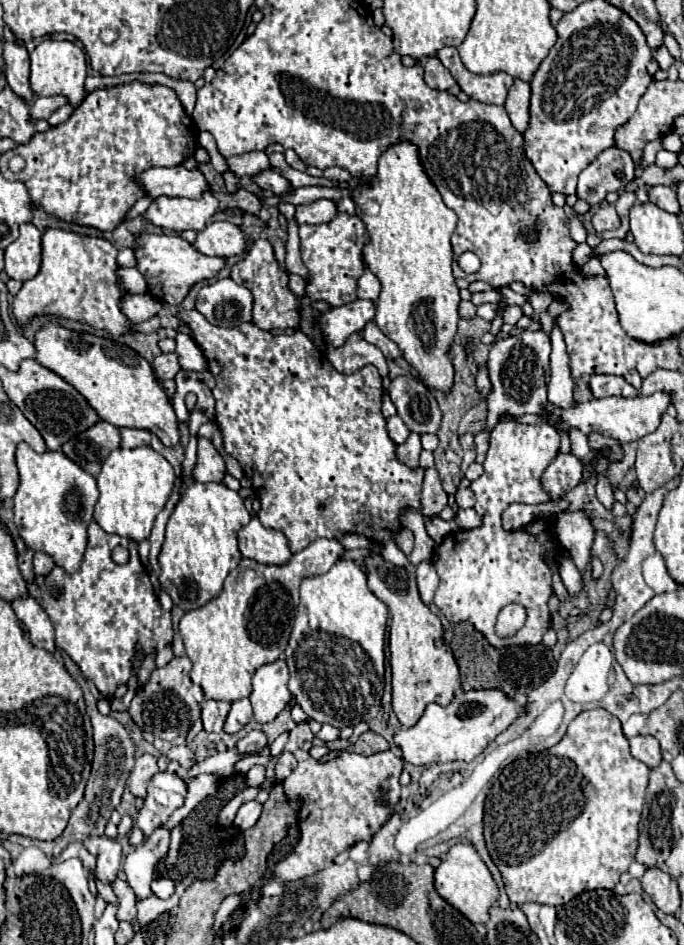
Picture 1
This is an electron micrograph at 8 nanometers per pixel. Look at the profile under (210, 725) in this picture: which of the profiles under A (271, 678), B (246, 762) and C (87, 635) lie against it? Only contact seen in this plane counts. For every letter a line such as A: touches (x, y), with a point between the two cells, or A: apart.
A: apart
B: apart
C: apart

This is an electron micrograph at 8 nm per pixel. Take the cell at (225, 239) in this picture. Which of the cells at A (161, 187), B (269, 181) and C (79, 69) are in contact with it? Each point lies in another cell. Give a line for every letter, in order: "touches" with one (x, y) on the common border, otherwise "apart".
A: apart
B: apart
C: apart

